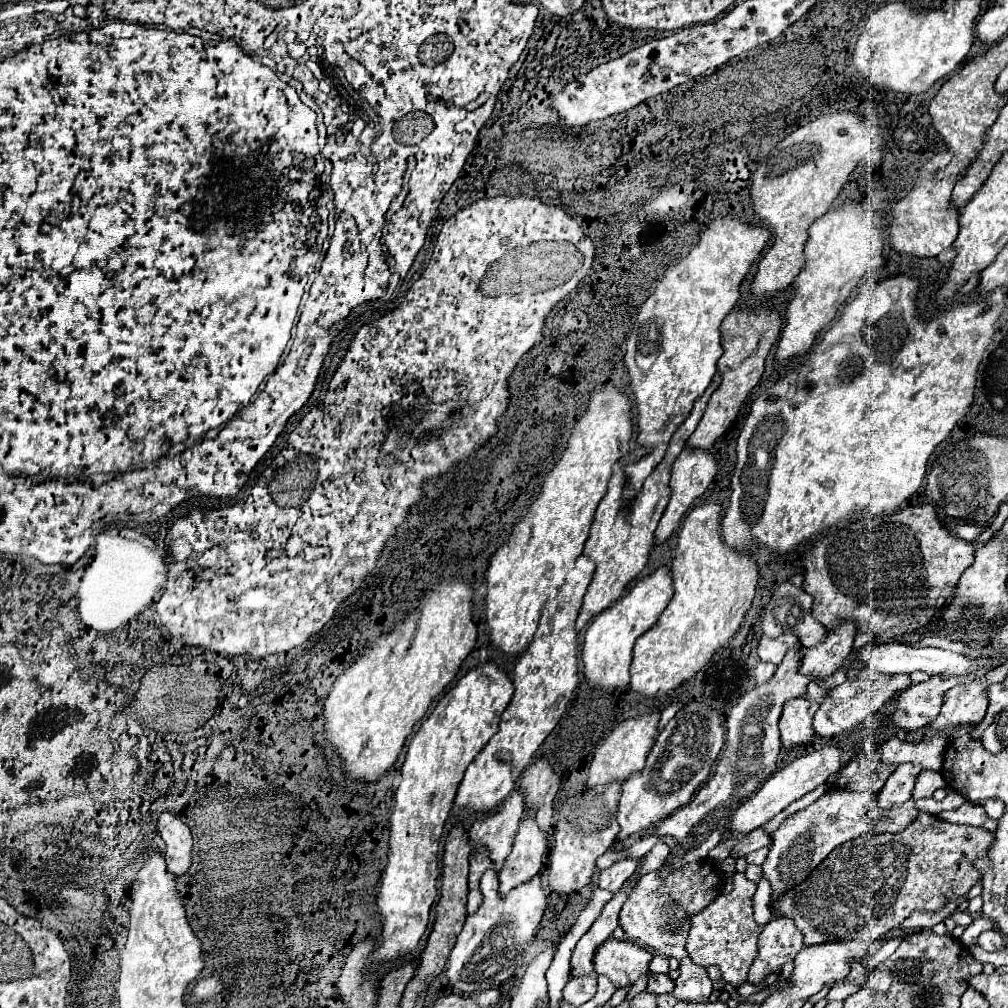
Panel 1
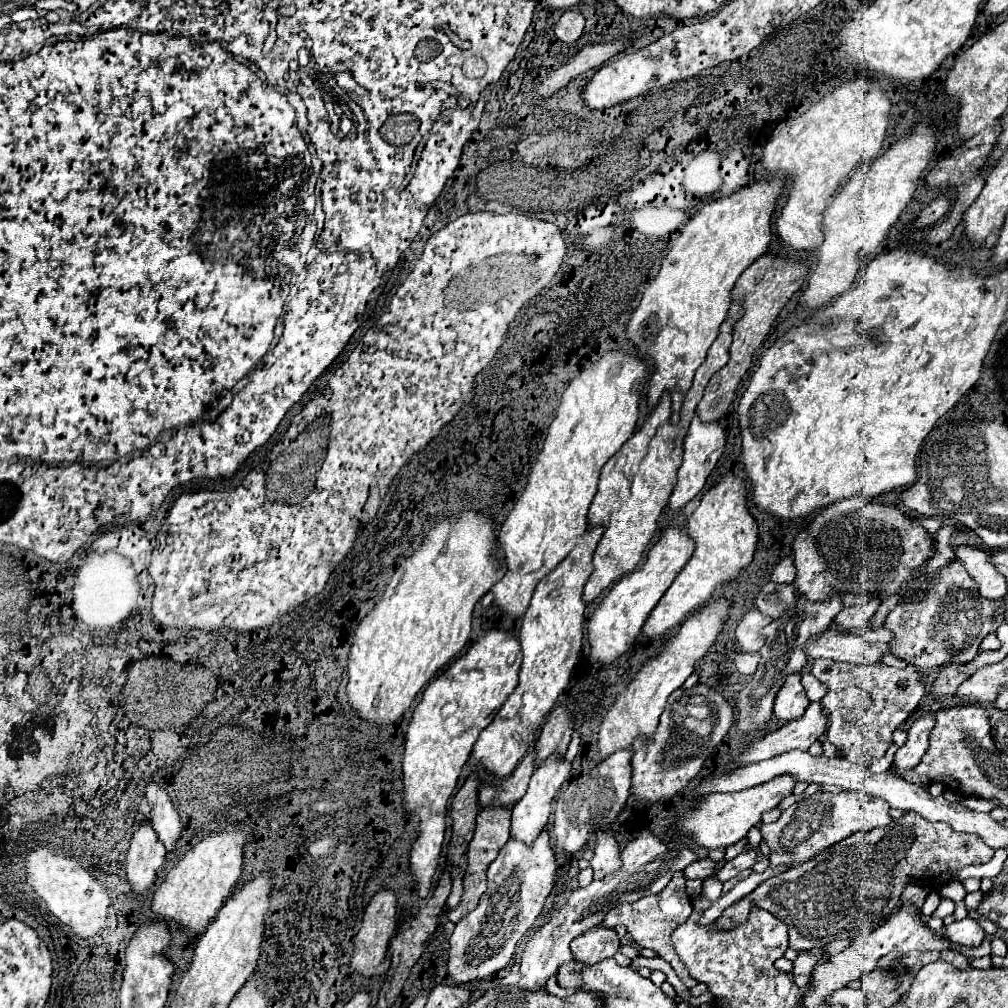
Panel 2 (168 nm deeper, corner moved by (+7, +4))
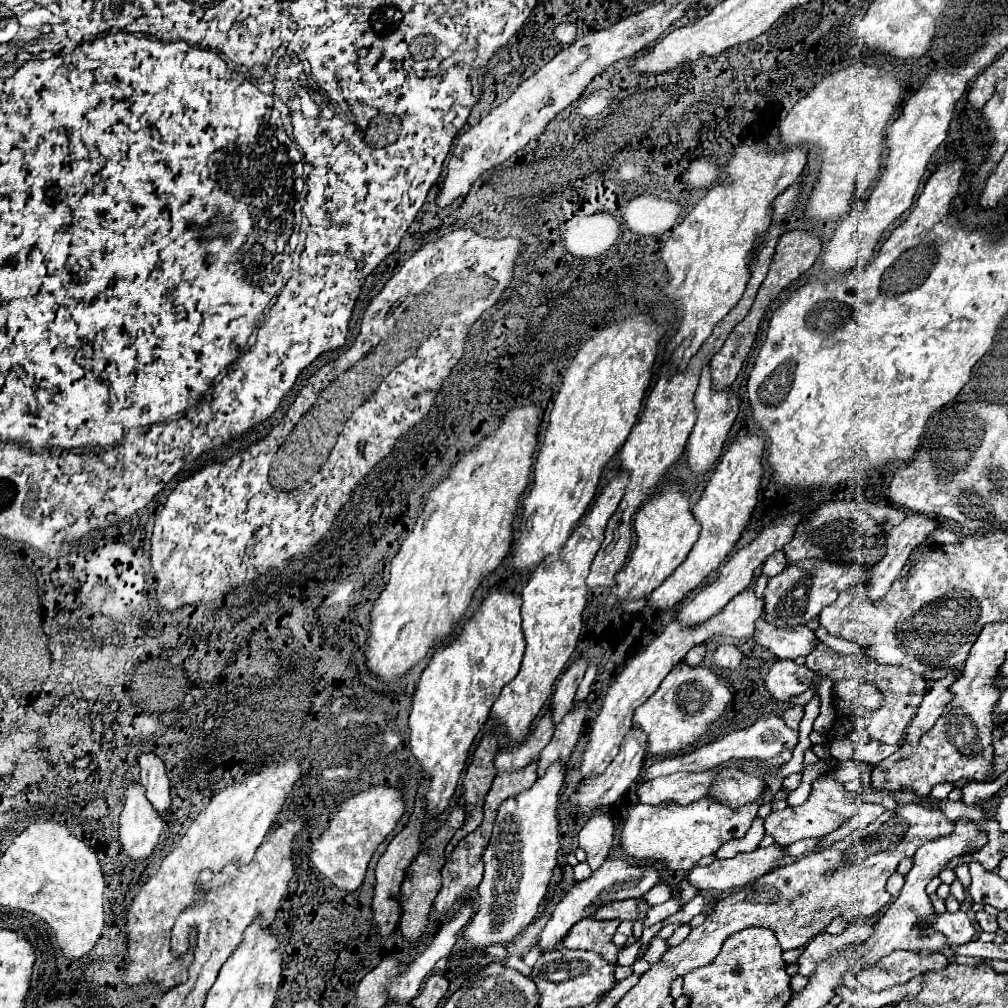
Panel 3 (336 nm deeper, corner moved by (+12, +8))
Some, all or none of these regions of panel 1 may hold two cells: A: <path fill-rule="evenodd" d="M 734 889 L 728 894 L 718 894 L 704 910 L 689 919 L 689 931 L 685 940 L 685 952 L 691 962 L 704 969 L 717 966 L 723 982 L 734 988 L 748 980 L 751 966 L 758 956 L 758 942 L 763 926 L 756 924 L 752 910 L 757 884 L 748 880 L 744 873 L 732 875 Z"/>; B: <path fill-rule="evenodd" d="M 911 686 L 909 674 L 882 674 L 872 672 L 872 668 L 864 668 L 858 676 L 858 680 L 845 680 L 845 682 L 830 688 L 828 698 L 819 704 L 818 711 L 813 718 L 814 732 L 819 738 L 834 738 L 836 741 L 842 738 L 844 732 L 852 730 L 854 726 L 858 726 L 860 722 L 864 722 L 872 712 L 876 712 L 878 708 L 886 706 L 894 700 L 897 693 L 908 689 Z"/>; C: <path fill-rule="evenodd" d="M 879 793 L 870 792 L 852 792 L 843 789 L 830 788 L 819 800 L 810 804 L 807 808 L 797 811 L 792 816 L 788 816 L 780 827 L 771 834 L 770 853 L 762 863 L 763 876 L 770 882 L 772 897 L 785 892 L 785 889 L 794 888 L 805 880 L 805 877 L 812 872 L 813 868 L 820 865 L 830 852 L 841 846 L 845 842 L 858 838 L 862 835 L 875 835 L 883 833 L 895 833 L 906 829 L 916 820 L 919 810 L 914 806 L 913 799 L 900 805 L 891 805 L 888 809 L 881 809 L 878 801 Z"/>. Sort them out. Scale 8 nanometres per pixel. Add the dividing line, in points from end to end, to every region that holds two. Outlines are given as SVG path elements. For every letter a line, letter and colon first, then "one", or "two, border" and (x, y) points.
A: one
B: one
C: one

